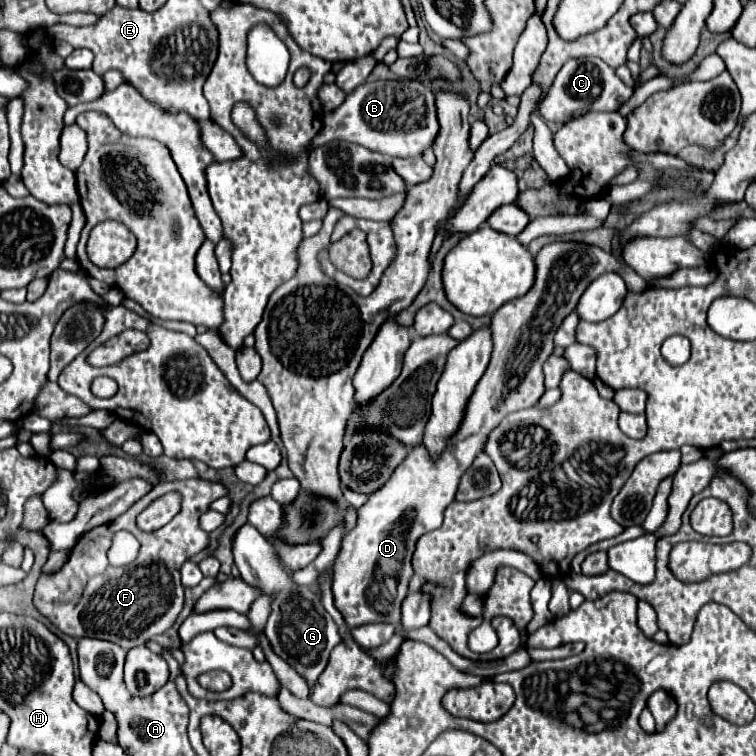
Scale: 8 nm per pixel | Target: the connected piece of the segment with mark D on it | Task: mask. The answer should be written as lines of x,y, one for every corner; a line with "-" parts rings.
557,240
545,244
535,256
535,266
535,284
531,290
509,304
503,304
491,318
491,362
479,380
479,386
475,386
475,394
471,394
467,402
467,414
463,416
459,430
447,440
445,452
439,458
431,458
423,444
413,448
395,468
389,482
369,494
367,502
359,508
357,526
343,536
341,552
333,564
333,598
335,608
343,614
349,628
371,622
397,624
401,620
401,602
413,574
411,556
415,542
421,534
443,524
443,510
455,500
459,478
477,454
485,450
491,430
495,430
507,414
531,408
539,402
545,392
541,366
553,352
553,334
563,318
575,310
577,300
589,282
603,272
617,272
623,276
628,291
647,288
645,280
629,266
621,264
613,254
583,242

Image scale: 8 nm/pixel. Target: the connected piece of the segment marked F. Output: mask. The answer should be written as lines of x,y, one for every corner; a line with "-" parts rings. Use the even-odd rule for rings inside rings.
175,480
175,482
163,482
159,486
155,486
151,492
147,492
143,498
139,498
125,514
121,514
119,518
115,518
109,524
97,526
91,532
83,534
83,538
79,538
79,542
75,544
75,548
69,552
69,560
51,574
41,574
37,588
35,588
35,608
47,616
63,634
69,634
73,638
83,638
83,636
91,636
91,638
101,638
101,640
109,640
119,644
125,650
131,650
135,646
143,646
145,642
149,642
153,636
167,632
175,618
179,616
181,608
183,608
183,584
181,584
181,566
185,560
189,560
193,554
201,552
207,544
209,544
209,536
207,532
201,530
199,526
199,516
203,512
209,510
209,504
221,496
225,496
227,490
221,484
215,482
207,482
207,480
-
167,492
179,492
181,494
181,510
179,514
165,524
163,528
155,530
155,532
143,532
139,530
139,526
135,524
135,516
145,510
155,498
167,494
-
119,530
129,530
141,544
139,548
139,556
127,564
127,566
111,566
107,560
107,550
111,548
113,536

